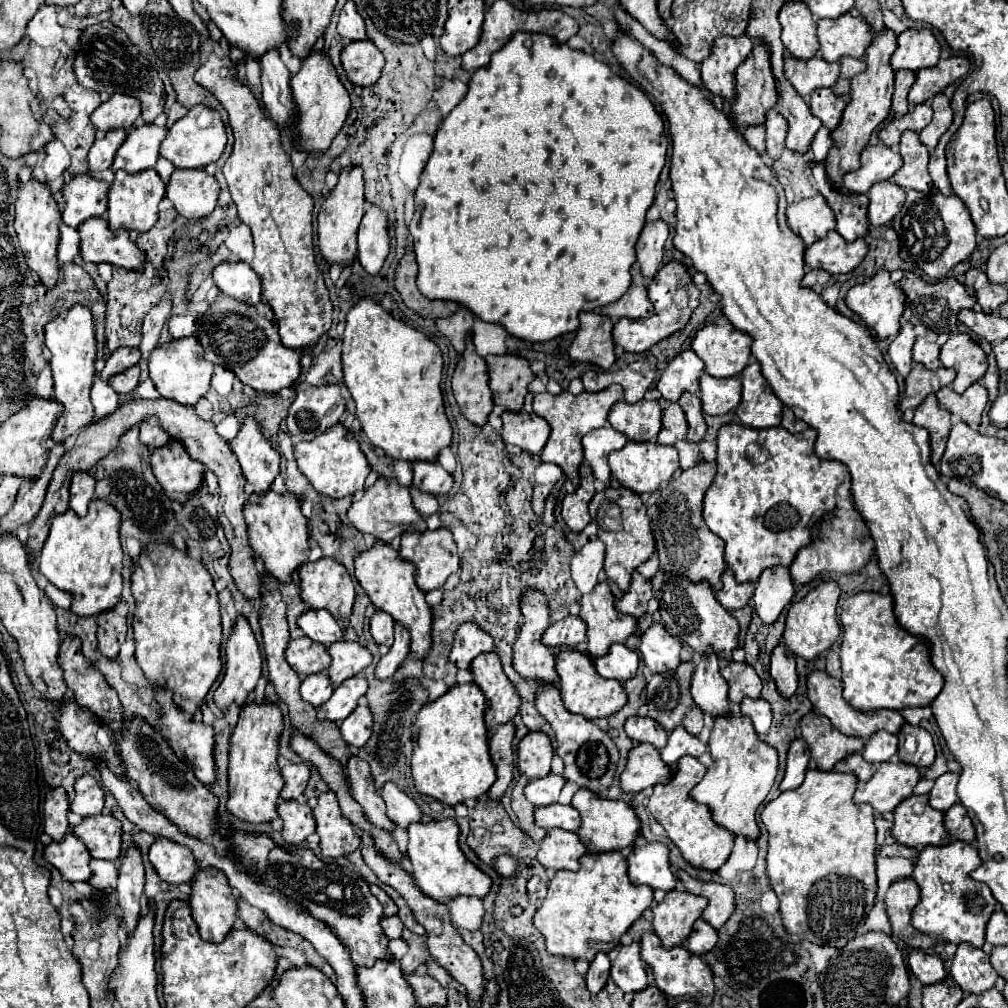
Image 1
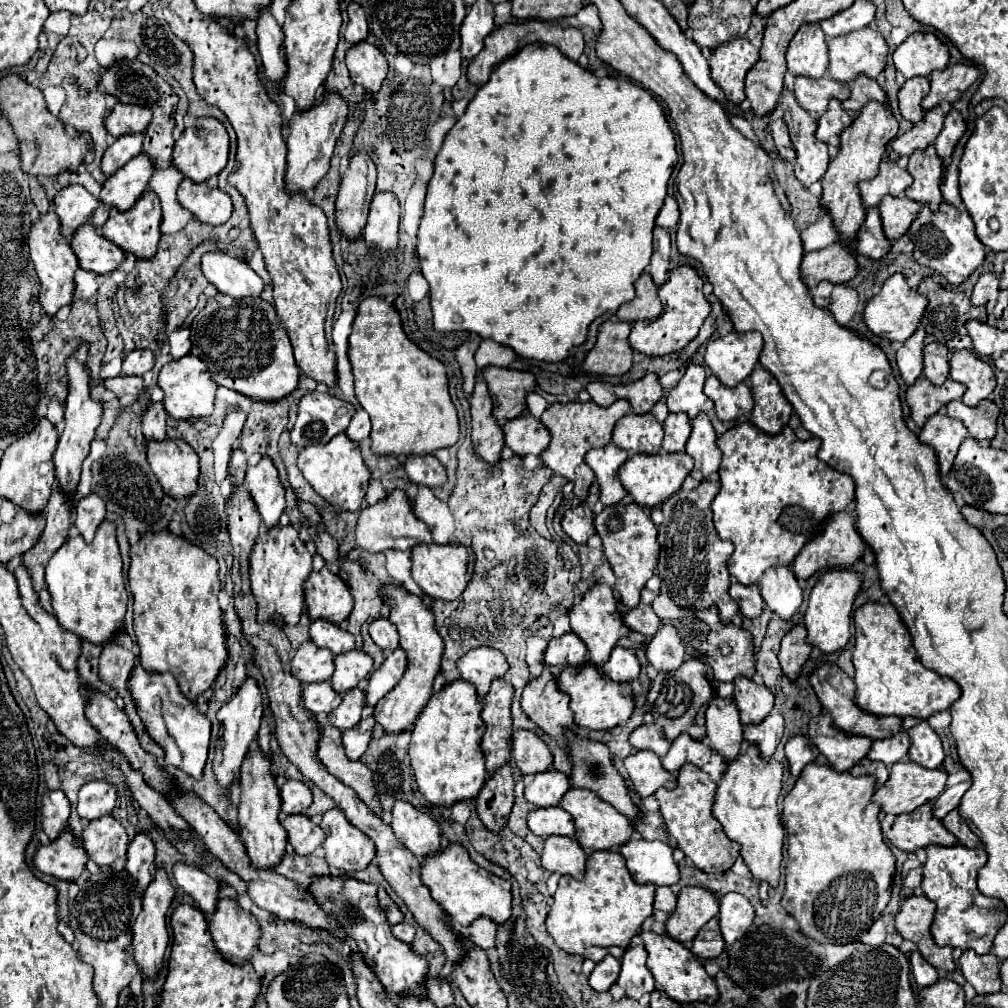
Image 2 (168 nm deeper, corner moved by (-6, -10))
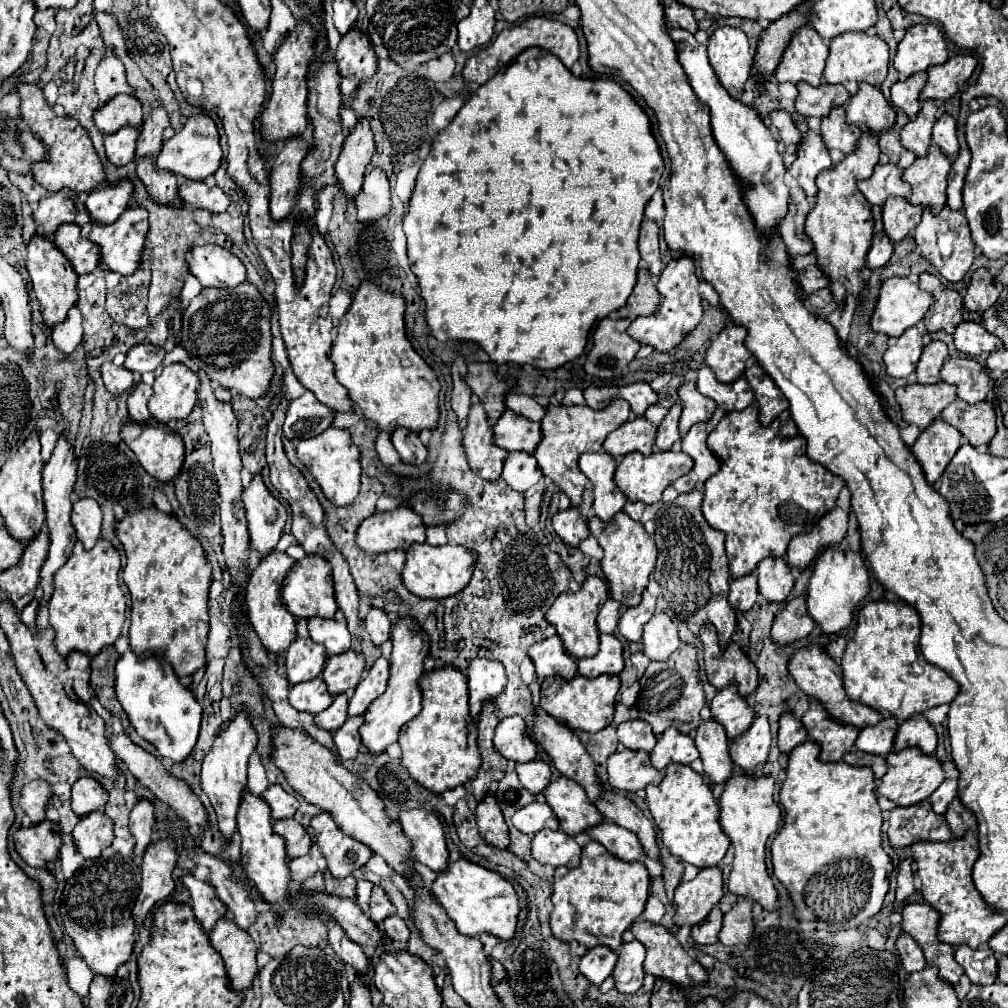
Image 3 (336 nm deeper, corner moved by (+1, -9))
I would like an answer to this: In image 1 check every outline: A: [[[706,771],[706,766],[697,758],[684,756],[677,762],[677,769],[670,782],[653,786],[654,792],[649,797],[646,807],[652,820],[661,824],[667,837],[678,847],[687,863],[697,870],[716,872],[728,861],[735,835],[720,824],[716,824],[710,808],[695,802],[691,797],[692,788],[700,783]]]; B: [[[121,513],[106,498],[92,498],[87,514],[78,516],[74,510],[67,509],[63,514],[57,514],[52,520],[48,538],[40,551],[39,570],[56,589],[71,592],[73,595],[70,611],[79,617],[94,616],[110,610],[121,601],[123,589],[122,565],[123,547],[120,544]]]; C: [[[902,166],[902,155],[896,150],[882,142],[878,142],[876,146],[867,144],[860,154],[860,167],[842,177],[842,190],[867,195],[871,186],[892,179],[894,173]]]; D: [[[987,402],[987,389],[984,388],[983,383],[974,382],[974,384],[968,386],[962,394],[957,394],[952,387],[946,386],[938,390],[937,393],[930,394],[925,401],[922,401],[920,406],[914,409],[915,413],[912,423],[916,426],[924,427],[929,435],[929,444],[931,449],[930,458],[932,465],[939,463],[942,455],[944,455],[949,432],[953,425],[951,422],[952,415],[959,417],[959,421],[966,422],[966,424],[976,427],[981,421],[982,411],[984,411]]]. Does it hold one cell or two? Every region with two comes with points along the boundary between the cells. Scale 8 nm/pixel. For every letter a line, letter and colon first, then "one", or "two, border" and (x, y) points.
A: one
B: one
C: one
D: two, border (935, 393), (937, 400), (951, 415)

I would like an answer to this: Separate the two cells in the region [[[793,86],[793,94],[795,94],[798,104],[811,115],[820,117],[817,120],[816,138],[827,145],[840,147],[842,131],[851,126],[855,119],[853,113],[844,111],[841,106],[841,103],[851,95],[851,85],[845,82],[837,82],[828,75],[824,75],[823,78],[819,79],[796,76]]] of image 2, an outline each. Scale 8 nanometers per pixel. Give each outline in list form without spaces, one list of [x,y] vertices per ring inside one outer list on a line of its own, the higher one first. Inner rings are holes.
[[[828,75],[813,79],[806,76],[796,76],[794,91],[798,104],[811,115],[821,117],[827,112],[831,99],[843,102],[851,95],[851,85],[837,82]]]
[[[831,99],[827,112],[821,114],[817,120],[818,129],[816,138],[830,146],[840,147],[842,131],[852,125],[855,116],[853,113],[844,111],[841,102]]]

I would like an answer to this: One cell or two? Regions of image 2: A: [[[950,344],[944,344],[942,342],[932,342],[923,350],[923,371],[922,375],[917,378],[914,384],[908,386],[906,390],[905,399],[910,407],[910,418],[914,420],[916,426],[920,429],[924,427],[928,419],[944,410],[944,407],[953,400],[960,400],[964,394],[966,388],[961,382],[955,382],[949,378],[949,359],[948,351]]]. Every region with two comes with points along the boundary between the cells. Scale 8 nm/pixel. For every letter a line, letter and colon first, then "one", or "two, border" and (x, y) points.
A: two, border (922, 374), (937, 384), (942, 383), (948, 376)

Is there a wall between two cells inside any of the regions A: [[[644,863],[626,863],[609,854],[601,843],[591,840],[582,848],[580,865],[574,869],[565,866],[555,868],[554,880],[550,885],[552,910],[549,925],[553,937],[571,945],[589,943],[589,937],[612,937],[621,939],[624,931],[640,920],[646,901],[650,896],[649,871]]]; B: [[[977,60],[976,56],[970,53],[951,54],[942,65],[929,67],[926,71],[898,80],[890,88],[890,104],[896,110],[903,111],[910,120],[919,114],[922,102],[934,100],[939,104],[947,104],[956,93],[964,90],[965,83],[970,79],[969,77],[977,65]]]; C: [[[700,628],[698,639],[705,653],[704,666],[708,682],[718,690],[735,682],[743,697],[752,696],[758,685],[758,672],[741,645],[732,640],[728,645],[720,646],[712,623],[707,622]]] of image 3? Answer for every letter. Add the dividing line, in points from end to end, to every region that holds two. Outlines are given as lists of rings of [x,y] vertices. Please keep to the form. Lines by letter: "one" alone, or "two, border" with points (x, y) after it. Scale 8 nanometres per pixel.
A: one
B: two, border (926, 71), (926, 82), (917, 97), (921, 102)
C: one

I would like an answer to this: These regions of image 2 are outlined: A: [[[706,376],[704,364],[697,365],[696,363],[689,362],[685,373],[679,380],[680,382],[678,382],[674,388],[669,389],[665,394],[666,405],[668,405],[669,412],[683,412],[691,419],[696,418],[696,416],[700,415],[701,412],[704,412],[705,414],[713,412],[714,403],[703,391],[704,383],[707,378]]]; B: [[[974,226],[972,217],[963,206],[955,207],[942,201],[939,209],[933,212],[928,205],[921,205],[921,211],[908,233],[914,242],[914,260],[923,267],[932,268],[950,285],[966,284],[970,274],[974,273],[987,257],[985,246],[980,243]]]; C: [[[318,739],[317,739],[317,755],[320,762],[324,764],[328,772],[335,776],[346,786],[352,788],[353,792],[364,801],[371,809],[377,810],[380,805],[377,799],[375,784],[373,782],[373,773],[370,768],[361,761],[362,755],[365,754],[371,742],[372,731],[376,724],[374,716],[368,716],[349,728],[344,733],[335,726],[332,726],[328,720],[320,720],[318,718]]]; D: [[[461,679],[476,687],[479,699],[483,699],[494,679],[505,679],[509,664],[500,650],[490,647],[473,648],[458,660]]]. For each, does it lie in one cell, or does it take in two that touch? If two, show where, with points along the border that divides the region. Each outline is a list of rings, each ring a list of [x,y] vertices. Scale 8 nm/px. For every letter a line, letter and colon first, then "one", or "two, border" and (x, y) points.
A: one
B: one
C: two, border (343, 733), (341, 735), (341, 744), (345, 755), (349, 759), (360, 761)
D: one

